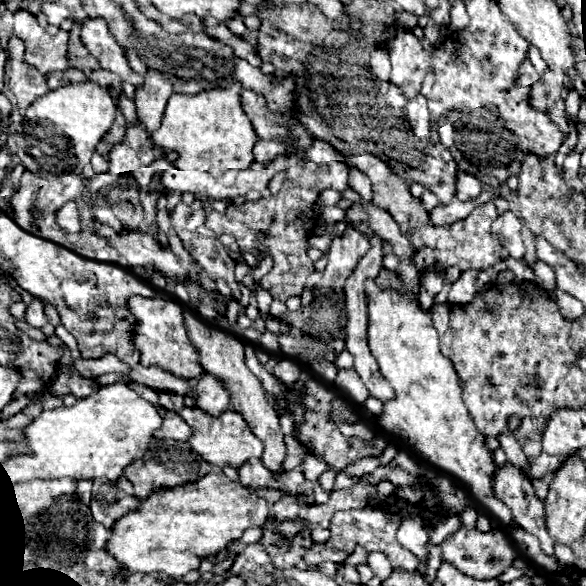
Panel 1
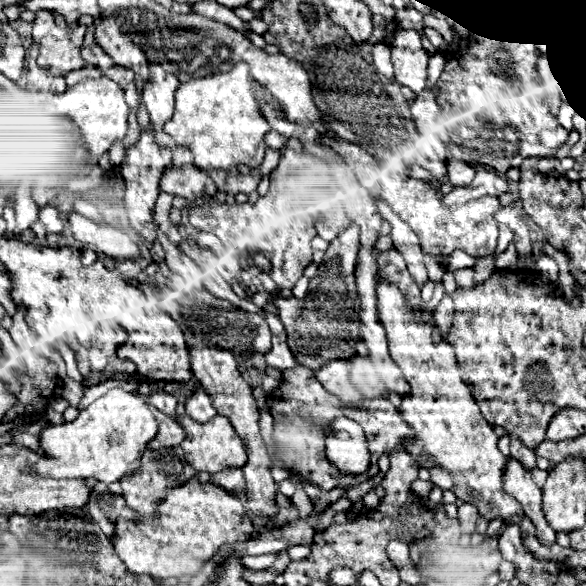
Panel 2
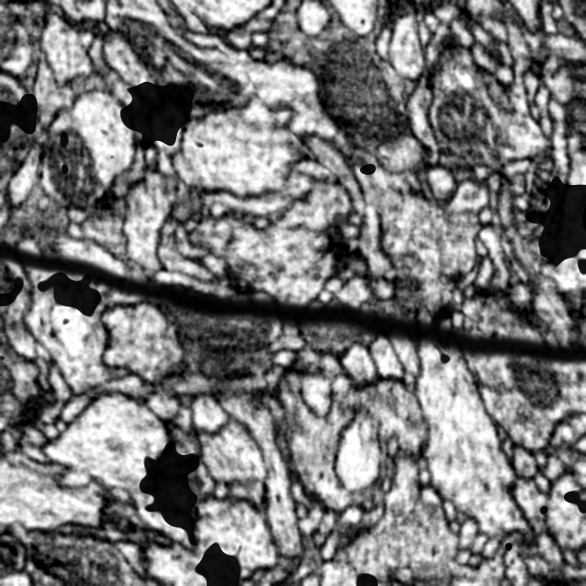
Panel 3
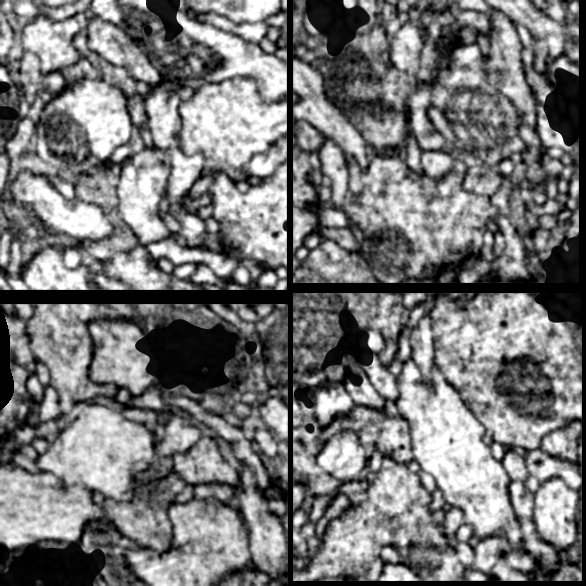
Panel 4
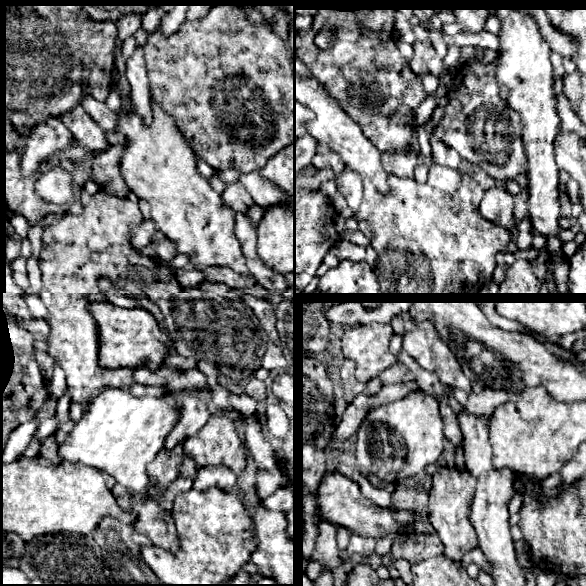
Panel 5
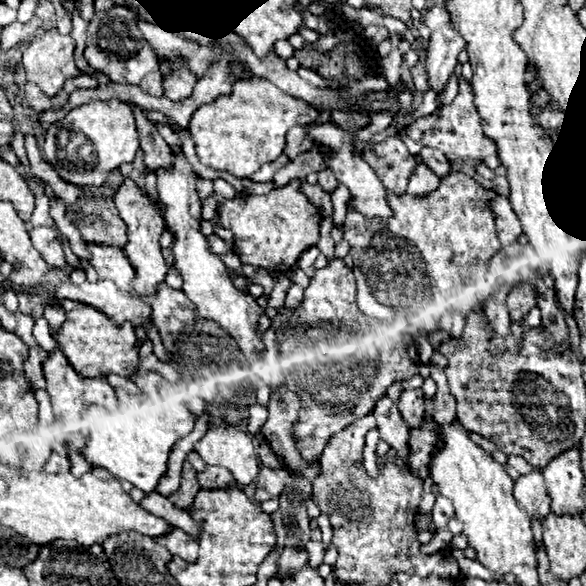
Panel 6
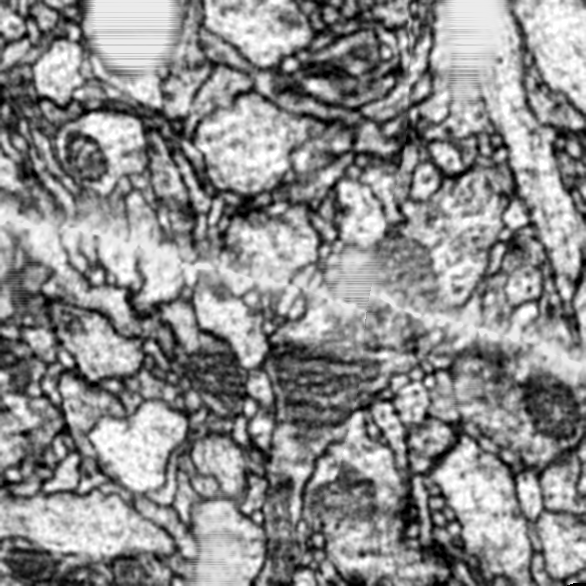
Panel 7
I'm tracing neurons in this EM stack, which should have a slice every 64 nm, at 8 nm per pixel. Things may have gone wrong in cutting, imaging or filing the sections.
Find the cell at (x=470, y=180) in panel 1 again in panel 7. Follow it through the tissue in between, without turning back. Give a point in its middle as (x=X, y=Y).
(x=426, y=181)

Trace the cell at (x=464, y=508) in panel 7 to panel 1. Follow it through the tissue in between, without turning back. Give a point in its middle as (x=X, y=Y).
(x=425, y=429)

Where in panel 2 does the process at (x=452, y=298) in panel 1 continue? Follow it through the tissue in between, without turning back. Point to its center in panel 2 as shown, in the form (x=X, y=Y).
(x=465, y=278)

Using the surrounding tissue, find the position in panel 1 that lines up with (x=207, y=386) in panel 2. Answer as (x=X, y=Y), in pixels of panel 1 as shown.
(x=215, y=384)

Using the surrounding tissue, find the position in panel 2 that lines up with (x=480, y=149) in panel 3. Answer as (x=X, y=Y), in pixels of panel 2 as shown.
(x=501, y=146)

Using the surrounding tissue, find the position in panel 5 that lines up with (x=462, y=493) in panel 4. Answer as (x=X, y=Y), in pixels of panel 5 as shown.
(x=180, y=221)

